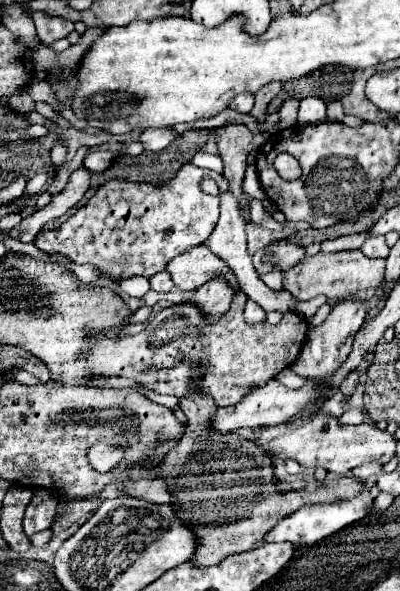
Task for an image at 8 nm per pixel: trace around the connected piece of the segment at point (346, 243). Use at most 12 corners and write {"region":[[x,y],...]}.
{"region":[[363,234],[341,236],[321,244],[321,252],[357,250]]}

